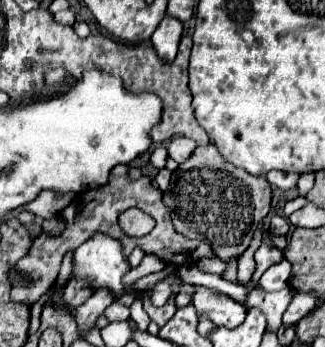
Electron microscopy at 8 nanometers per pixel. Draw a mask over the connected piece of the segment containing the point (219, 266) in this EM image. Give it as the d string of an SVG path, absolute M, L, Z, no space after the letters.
M215 257L213 260L199 260L197 266L199 266L199 270L205 270L205 272L225 272L227 262Z

